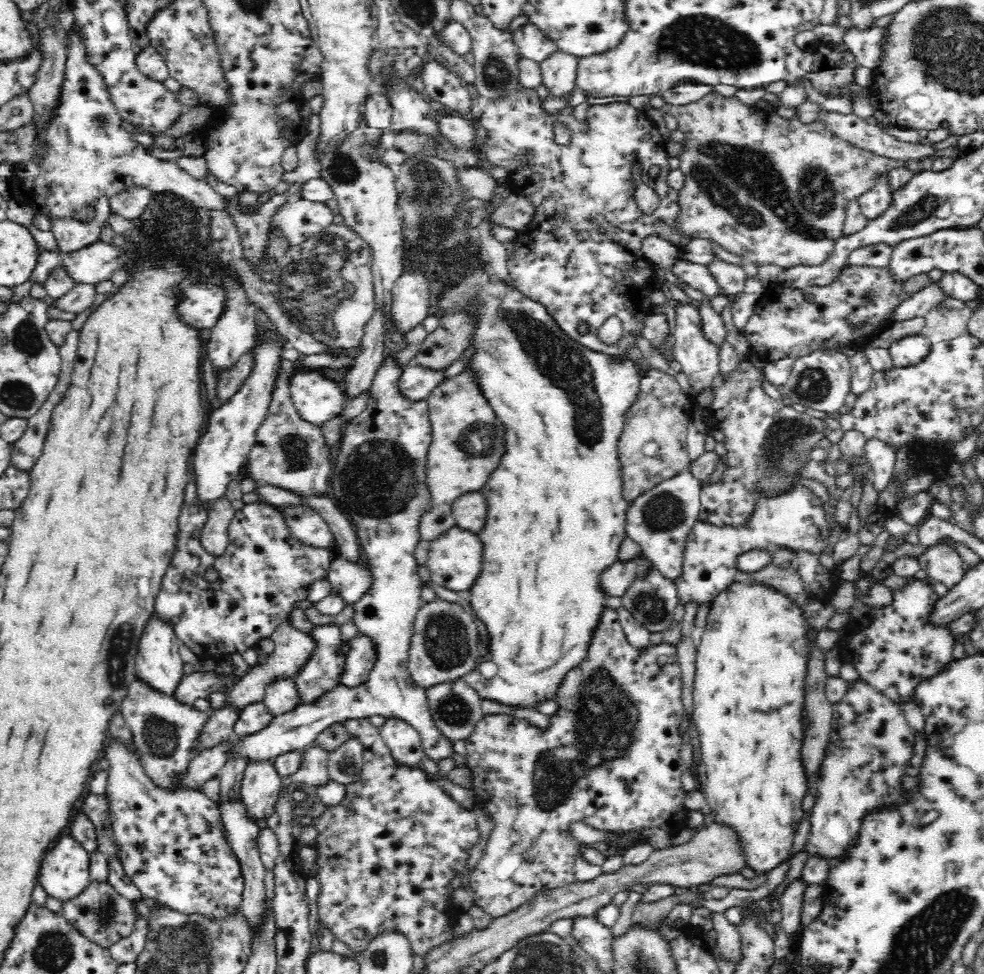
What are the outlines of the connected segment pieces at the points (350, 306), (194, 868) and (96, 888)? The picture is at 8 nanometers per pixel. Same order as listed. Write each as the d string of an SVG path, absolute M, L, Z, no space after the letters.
M332 223L298 248L288 249L277 271L278 303L302 331L336 349L361 346L364 324L376 310L370 248L350 226Z
M110 739L106 744L104 757L109 760L108 783L104 793L108 801L104 830L112 833L116 858L134 882L139 897L155 898L172 910L188 915L200 914L212 921L234 916L243 895L244 877L239 859L228 844L219 803L209 799L199 789L172 790L158 786L145 773L139 758L116 739Z
M91 880L87 888L78 896L63 903L60 913L68 919L68 922L72 923L79 934L103 948L110 948L118 940L126 938L134 932L136 914L133 901L118 894L108 881Z

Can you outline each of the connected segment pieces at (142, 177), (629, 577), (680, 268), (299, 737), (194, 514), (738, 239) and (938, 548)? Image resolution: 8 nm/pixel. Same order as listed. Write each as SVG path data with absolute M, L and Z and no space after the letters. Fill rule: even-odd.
M76 30L67 31L67 48L68 60L61 99L59 107L54 112L56 120L48 126L46 132L39 136L41 140L45 140L47 155L43 159L34 159L12 166L15 173L8 179L11 198L30 205L30 208L49 218L52 216L71 218L72 210L76 210L78 206L84 206L88 202L101 203L104 196L111 197L120 194L120 191L128 190L130 186L147 186L153 192L171 192L190 200L196 207L204 208L208 212L226 212L233 218L227 207L229 199L215 192L208 182L192 177L184 169L178 167L175 160L167 161L154 157L148 149L132 139L131 134L122 127L124 121L118 115L114 103L110 101L102 75L88 63L80 35L76 33Z
M642 554L629 561L616 561L600 574L600 587L606 597L622 597L633 580L651 567Z
M681 258L675 262L675 266L671 268L673 273L676 276L679 276L681 280L688 283L692 288L700 290L707 297L715 297L718 295L724 295L727 297L727 294L723 294L725 290L722 290L722 287L716 282L714 276L712 276L711 270L708 269L708 266L701 266L700 264L693 264L692 262L684 261Z
M389 326L388 332L385 336L385 347L384 352L385 357L383 363L380 365L380 368L377 370L375 377L373 378L371 384L371 395L368 399L368 406L366 410L363 410L359 415L356 415L354 418L348 420L347 424L345 424L343 429L343 435L341 440L338 442L336 446L335 452L335 466L334 473L332 474L332 490L334 490L334 498L338 500L338 504L340 506L348 506L348 508L342 508L350 518L352 518L353 526L355 527L355 532L358 536L358 541L361 545L361 551L364 554L364 559L369 565L369 574L372 577L372 582L369 583L369 590L364 594L363 598L360 598L359 602L354 604L354 615L351 620L354 620L354 624L358 626L358 633L360 635L364 635L368 637L368 640L372 641L372 646L376 649L376 660L373 662L372 670L370 671L368 680L360 687L348 688L342 684L338 685L336 688L330 689L326 691L326 694L320 696L320 698L315 699L314 702L306 703L303 705L298 705L294 710L287 712L286 714L274 717L268 726L262 728L258 732L248 734L246 736L236 738L234 742L231 744L231 748L229 749L228 758L244 758L248 763L262 762L262 761L270 761L275 759L277 756L288 754L290 752L296 752L308 748L310 744L312 744L317 737L317 734L320 734L323 730L326 730L329 726L332 726L336 723L343 723L347 720L356 720L365 718L368 719L370 716L374 716L378 714L378 716L384 716L384 718L404 718L406 722L410 722L412 726L415 727L416 730L420 733L420 739L423 740L424 744L424 752L425 756L428 759L431 759L438 763L441 759L445 759L447 757L451 757L453 752L453 746L451 740L448 740L441 730L435 725L434 719L432 718L426 688L422 686L418 686L414 682L414 679L411 677L411 674L408 670L409 663L409 650L410 643L412 638L412 630L414 626L414 619L416 613L419 610L419 607L422 607L424 602L421 600L421 588L424 586L424 583L421 581L418 575L418 565L416 565L416 557L414 557L414 551L416 545L421 542L419 536L419 525L420 525L420 514L424 512L426 508L428 508L428 502L430 500L429 489L425 482L425 471L427 466L427 453L428 448L431 443L431 424L429 421L429 412L428 412L428 403L427 401L413 401L408 399L408 397L404 397L404 395L400 395L400 391L398 391L398 376L400 376L403 368L400 365L396 365L394 363L394 354L402 348L402 344L404 344L404 337L402 335L398 335L398 333L390 333Z
M262 501L246 504L242 510L235 512L228 526L228 548L222 556L208 554L201 544L201 533L208 518L202 507L185 504L179 517L177 547L156 598L154 614L168 619L181 642L202 658L242 654L256 646L259 640L270 639L271 634L289 620L288 616L294 611L294 606L298 606L302 600L308 600L307 588L327 578L335 557L333 549L308 546L293 538L280 510ZM209 568L214 568L219 574L213 582L204 577Z
M716 91L709 92L698 102L690 103L684 106L671 106L670 115L676 118L678 127L685 135L685 141L682 142L683 152L679 157L679 169L684 173L685 183L679 190L679 228L690 234L693 238L706 238L714 240L720 244L726 251L740 256L743 261L754 264L756 267L772 264L780 268L788 269L794 266L819 266L827 262L835 247L835 242L842 236L842 230L845 223L845 212L848 203L864 193L868 189L874 188L879 178L884 176L889 169L902 166L908 167L913 173L921 170L930 170L931 158L924 158L922 161L900 161L894 158L886 158L879 154L856 148L836 137L822 122L812 122L811 124L802 124L798 119L780 118L778 114L766 114L758 108L745 105L739 99L734 97L724 97Z
M946 540L940 544L934 543L916 558L920 568L927 572L927 576L948 588L958 584L966 571L962 555L958 554L954 546L950 546Z

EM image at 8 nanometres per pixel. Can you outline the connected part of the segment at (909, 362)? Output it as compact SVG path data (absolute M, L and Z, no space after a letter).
M920 334L908 335L891 344L888 348L892 364L896 368L906 368L922 362L931 349L931 342Z

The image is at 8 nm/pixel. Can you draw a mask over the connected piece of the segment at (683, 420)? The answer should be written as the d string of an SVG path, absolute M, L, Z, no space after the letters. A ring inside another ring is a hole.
M650 368L646 375L641 377L638 398L627 410L624 430L618 442L623 473L623 496L629 504L639 495L689 467L687 430L691 421L688 410L695 406L694 400L685 394L674 376ZM648 442L658 444L653 458L646 457L644 448Z

